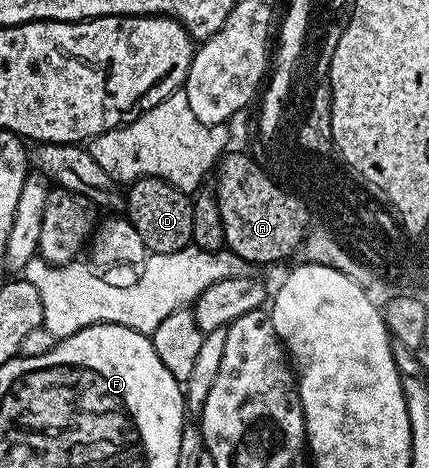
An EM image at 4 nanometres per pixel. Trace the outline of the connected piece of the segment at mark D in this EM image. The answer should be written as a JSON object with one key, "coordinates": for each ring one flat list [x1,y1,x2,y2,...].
{"coordinates":[[154,176,132,181,128,188,124,197,124,211,135,230,139,230,139,238,143,238,150,253,171,254,193,244,193,200,186,193,180,192,174,184]]}

